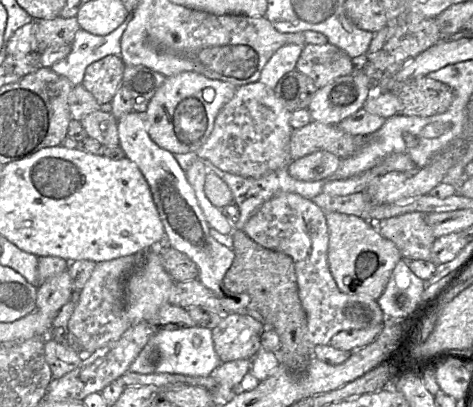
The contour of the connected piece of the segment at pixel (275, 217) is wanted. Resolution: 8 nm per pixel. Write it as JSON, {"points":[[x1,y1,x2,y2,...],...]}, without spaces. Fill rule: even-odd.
{"points":[[296,193,277,194,260,207,242,230,262,247,284,253,293,259,298,295,307,317,309,340,315,346,329,344,331,338,340,331,372,328,384,322,384,313,375,299,368,296,348,295,339,290,328,264,329,237,325,212,312,200]]}

